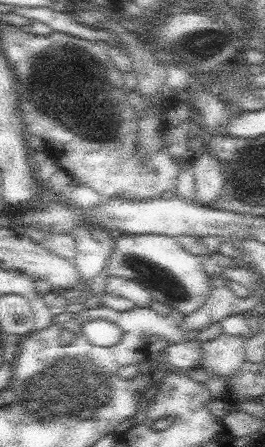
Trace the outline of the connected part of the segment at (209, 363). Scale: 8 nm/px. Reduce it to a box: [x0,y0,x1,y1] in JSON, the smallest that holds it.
[201,334,247,382]

